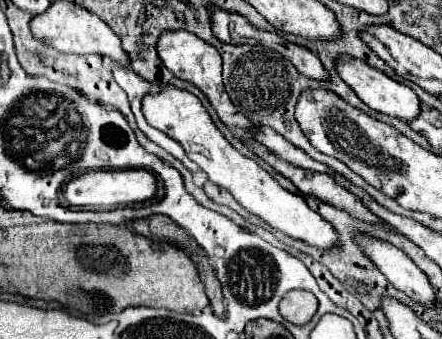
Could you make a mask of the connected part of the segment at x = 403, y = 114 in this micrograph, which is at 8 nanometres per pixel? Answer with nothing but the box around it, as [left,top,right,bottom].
[335,54,421,122]

